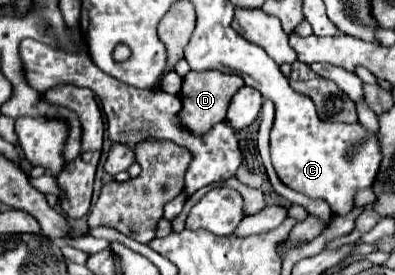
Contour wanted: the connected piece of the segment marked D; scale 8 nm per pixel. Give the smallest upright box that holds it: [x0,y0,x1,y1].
[179,71,243,135]

